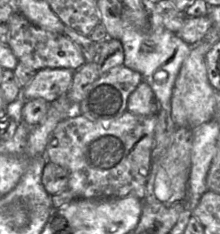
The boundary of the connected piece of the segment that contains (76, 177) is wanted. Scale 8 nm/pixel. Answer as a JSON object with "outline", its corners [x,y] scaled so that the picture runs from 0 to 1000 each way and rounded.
{"outline":[[[577,470],[527,504],[473,513],[327,487],[236,564],[205,645],[209,684],[309,726],[305,808],[350,850],[614,842],[655,855],[709,526],[709,487],[641,496]]]}

